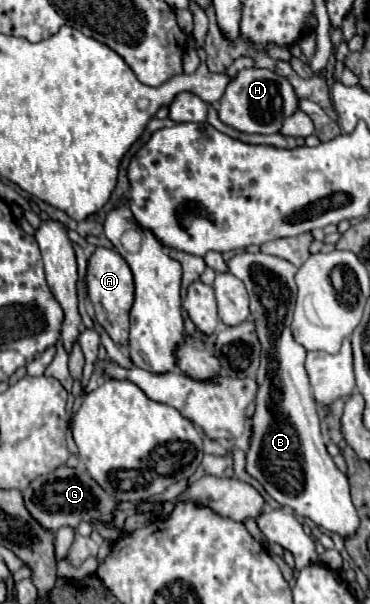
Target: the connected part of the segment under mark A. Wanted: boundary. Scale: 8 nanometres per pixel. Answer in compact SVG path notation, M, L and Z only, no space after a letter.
M96 248L96 252L88 260L86 282L88 282L88 298L96 310L96 322L106 330L106 334L116 344L124 346L128 342L128 316L134 302L132 270L116 250Z

